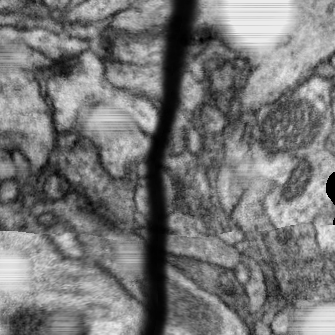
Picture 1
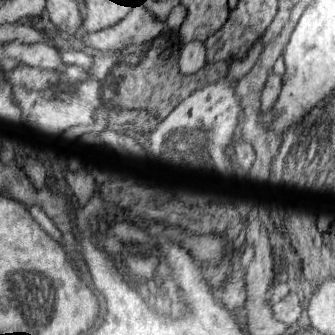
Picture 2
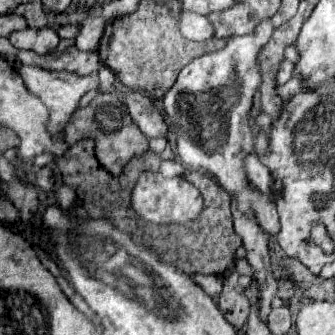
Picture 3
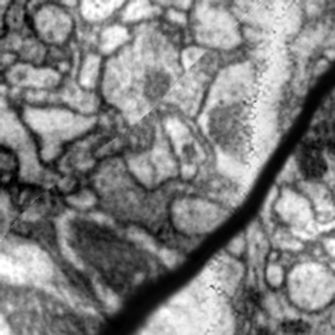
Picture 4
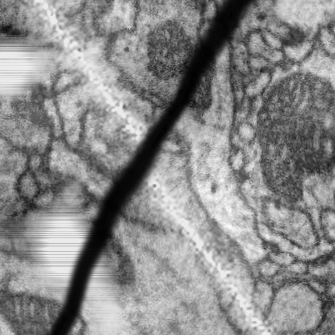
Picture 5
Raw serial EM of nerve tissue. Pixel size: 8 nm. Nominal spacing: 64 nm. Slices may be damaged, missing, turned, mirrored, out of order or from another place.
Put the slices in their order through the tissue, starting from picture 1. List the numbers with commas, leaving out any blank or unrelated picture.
1, 2, 3, 4, 5

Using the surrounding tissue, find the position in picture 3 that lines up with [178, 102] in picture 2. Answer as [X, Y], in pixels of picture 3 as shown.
[184, 63]

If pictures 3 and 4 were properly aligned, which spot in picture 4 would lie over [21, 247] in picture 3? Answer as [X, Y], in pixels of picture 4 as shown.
[39, 250]

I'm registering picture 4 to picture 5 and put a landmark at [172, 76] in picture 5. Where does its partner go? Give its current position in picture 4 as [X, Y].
[183, 85]

